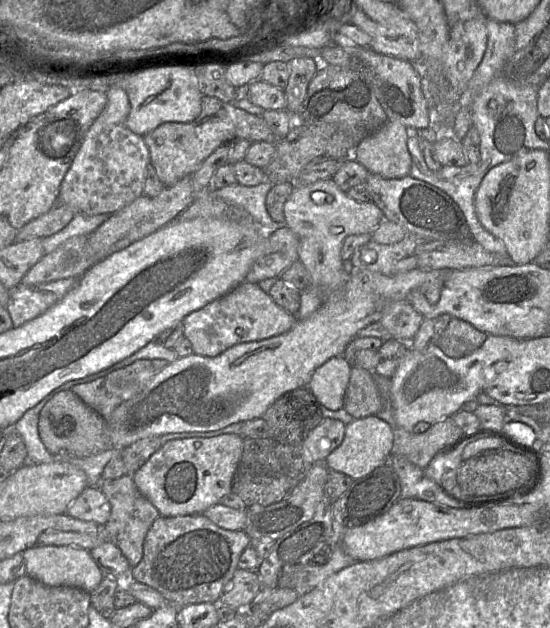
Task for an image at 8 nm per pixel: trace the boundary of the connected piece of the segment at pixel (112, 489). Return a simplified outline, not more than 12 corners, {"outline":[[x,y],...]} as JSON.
{"outline":[[130,475],[100,482],[104,539],[135,567],[160,513]]}

